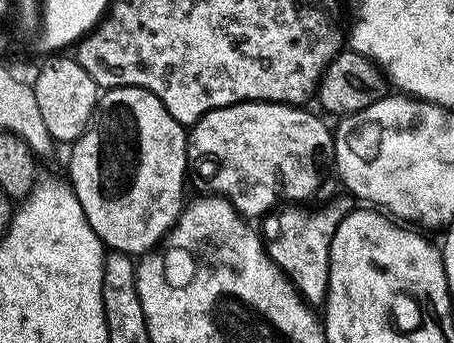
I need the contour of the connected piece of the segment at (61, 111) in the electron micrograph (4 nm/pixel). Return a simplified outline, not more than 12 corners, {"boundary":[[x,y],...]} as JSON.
{"boundary":[[74,57],[34,76],[37,109],[56,143],[91,123],[101,87]]}

